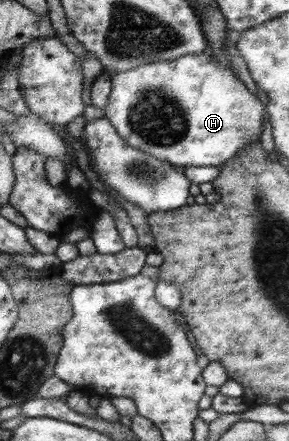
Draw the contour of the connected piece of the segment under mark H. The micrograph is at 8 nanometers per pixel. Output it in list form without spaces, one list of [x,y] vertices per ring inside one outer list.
[[[208,52],[192,53],[174,60],[151,62],[127,70],[108,74],[111,91],[103,117],[117,130],[126,144],[148,155],[170,163],[174,168],[186,166],[214,166],[228,162],[242,154],[260,134],[262,104],[246,90],[240,80],[232,76],[224,66],[213,61]]]

